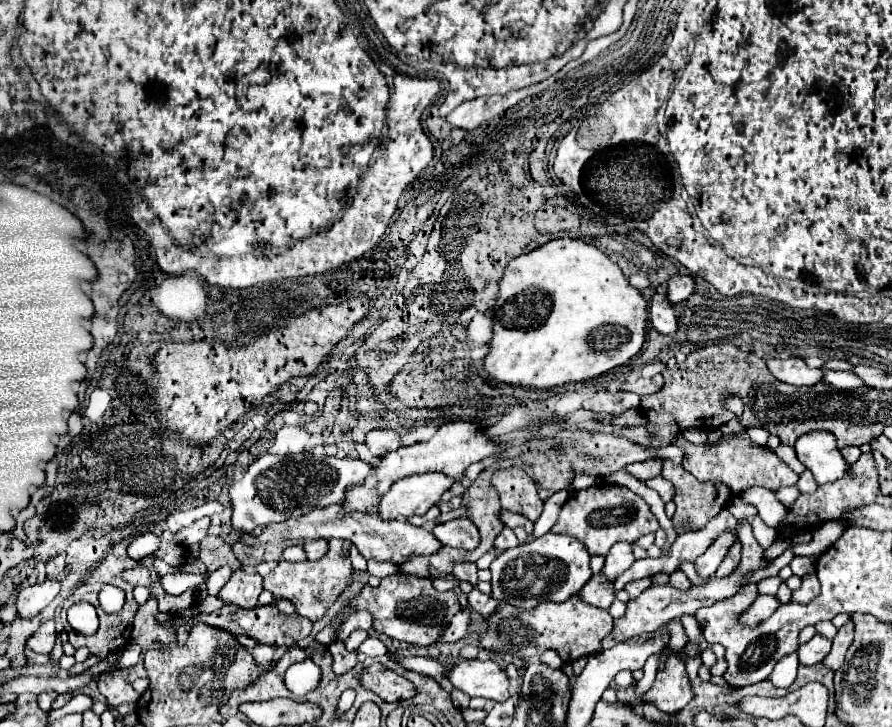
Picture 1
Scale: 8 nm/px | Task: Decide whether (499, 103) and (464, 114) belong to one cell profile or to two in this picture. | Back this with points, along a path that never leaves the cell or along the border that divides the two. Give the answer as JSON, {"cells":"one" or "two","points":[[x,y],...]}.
{"cells":"one","points":[[482,109]]}

